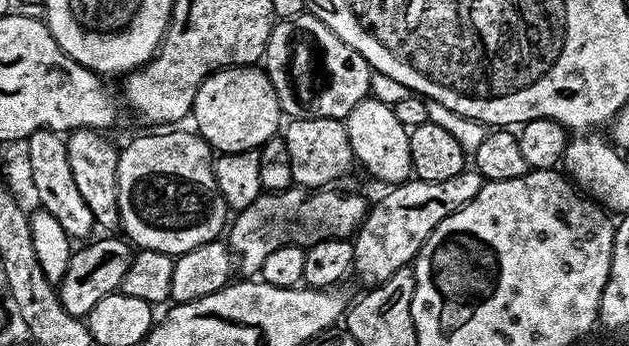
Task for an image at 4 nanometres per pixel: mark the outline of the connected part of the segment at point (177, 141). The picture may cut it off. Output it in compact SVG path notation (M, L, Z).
M159 130L156 136L139 136L126 149L125 147L119 154L119 223L122 231L125 233L126 239L130 241L136 249L148 248L149 250L157 250L164 252L170 256L180 256L189 250L193 250L197 246L201 246L210 240L220 239L221 233L224 231L225 225L229 220L229 209L225 198L221 198L221 190L217 190L217 178L215 177L215 165L213 163L213 150L203 141L202 136L196 134L194 131L188 132L171 132L175 130Z

